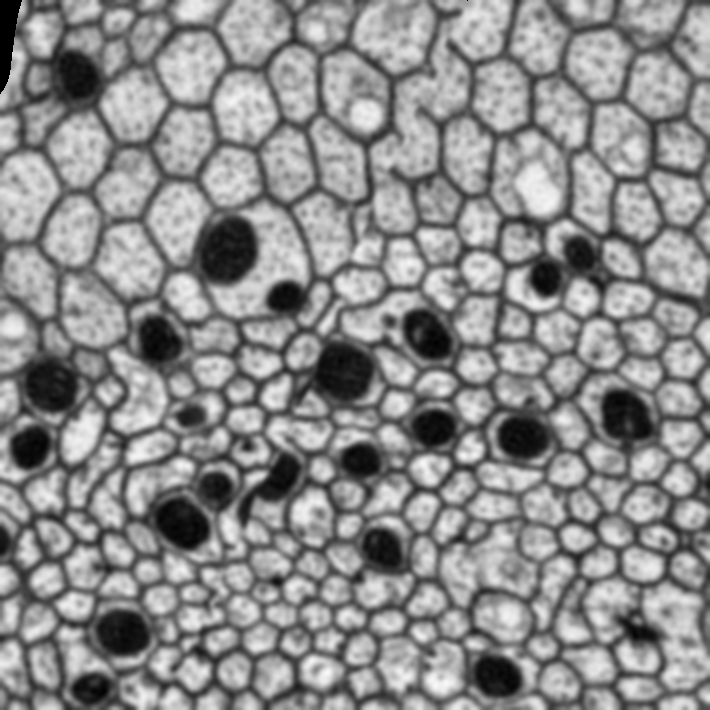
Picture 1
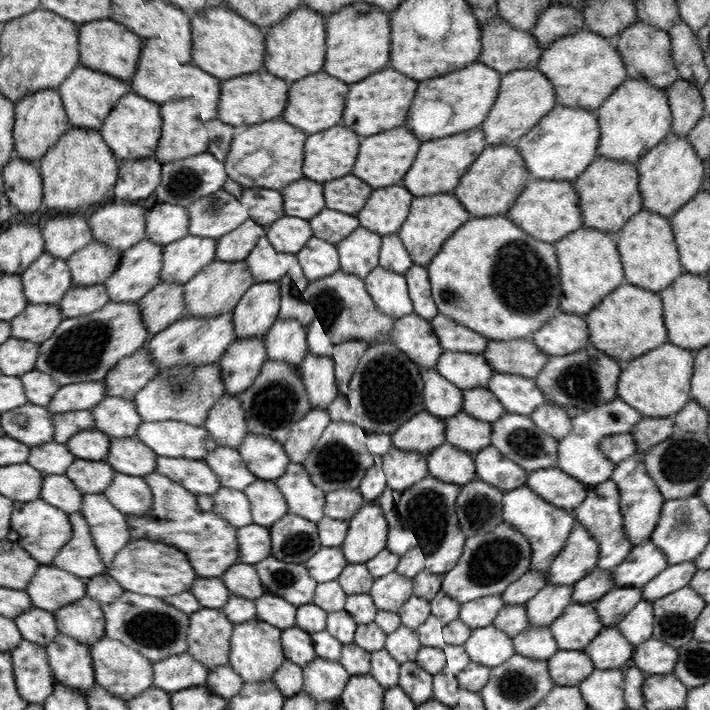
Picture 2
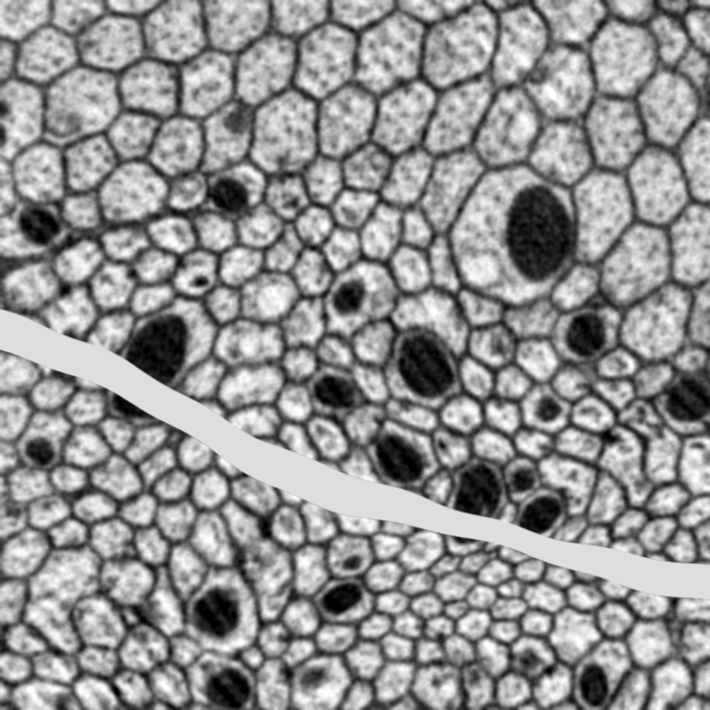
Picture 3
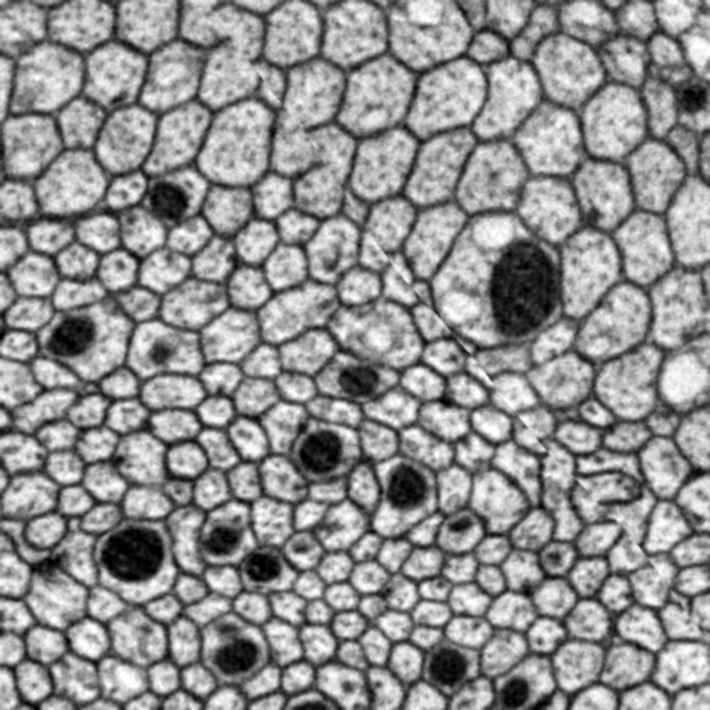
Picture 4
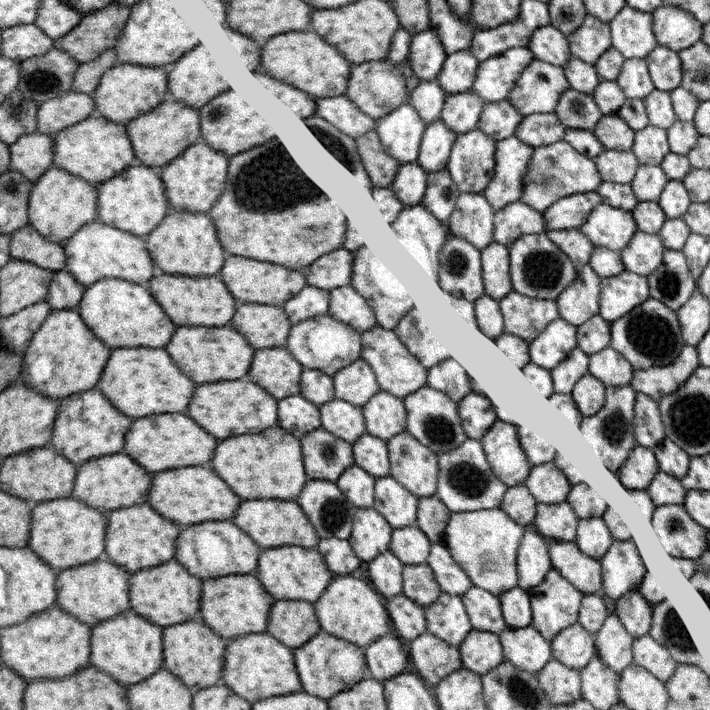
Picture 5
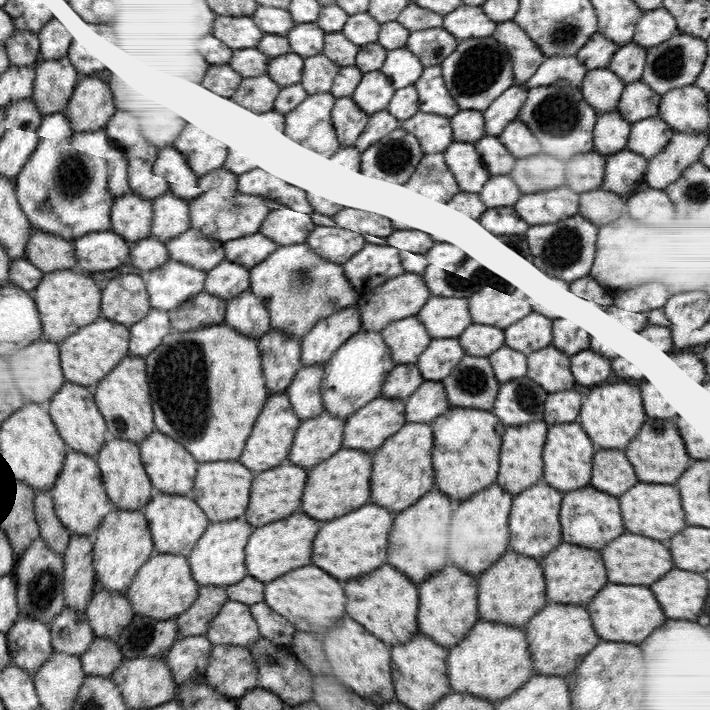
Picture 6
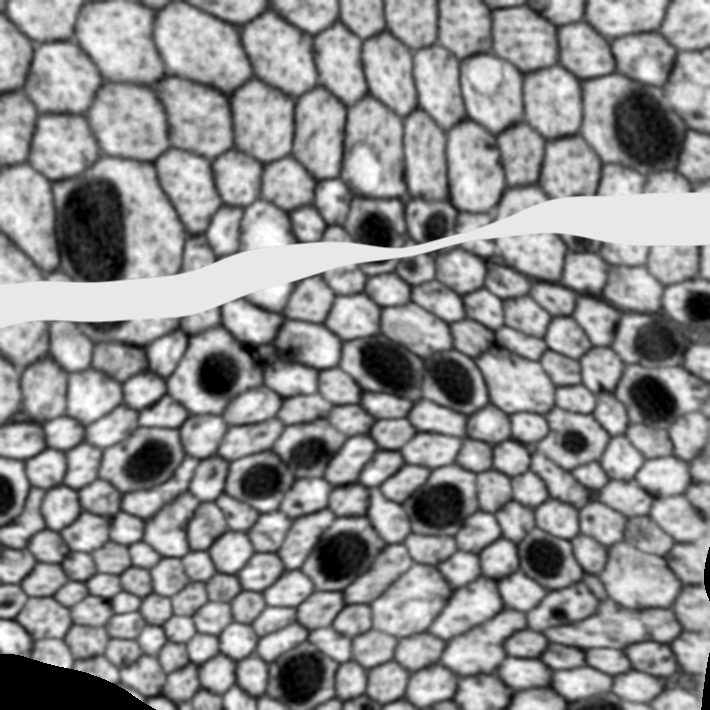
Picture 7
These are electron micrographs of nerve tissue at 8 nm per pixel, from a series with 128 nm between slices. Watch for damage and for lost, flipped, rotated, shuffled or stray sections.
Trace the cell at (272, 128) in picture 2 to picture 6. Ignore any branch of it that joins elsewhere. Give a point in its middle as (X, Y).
(467, 451)

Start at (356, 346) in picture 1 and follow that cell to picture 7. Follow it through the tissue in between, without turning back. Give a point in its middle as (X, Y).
(258, 405)

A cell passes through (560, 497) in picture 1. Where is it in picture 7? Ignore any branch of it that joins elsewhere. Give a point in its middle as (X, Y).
(441, 505)

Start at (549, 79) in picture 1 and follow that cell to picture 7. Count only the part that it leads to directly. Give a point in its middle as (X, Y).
(388, 67)

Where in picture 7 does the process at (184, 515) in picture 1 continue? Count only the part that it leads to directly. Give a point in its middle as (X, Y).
(112, 560)

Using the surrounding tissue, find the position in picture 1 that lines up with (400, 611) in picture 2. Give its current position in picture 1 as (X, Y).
(257, 584)

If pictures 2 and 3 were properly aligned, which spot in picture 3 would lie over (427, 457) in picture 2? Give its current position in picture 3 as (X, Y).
(471, 434)

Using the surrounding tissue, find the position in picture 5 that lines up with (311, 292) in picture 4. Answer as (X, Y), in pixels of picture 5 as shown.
(366, 353)

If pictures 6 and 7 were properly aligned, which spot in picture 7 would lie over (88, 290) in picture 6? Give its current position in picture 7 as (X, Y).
(8, 400)

